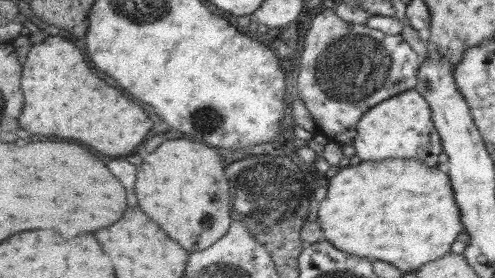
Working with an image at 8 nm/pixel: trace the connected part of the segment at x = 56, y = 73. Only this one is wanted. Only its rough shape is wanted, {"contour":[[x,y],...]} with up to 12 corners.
{"contour":[[78,43],[29,50],[19,124],[129,154],[153,122]]}

